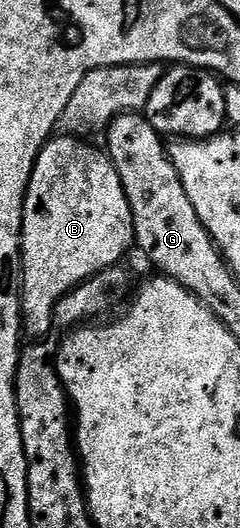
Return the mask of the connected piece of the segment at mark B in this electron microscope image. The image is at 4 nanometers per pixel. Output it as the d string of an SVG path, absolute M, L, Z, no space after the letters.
M54 136L43 146L31 175L29 190L25 196L25 210L23 211L23 227L21 228L21 312L23 314L23 333L26 338L45 337L53 329L53 312L58 312L61 300L72 289L76 289L90 277L97 273L102 273L105 269L114 268L117 261L130 248L134 248L133 240L133 212L131 203L127 203L127 195L123 191L123 183L119 179L119 171L115 171L113 160L108 152L96 149L93 145L88 145L88 140L78 137Z

